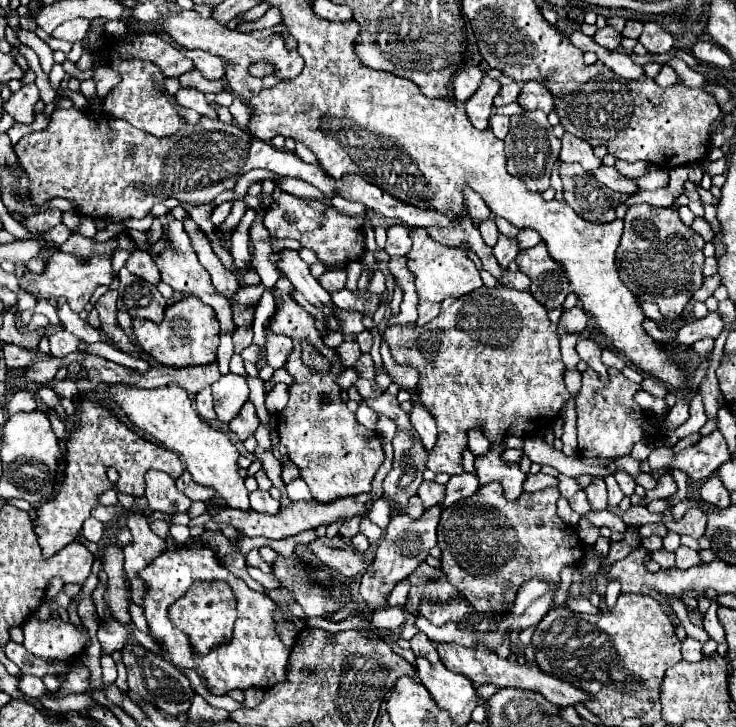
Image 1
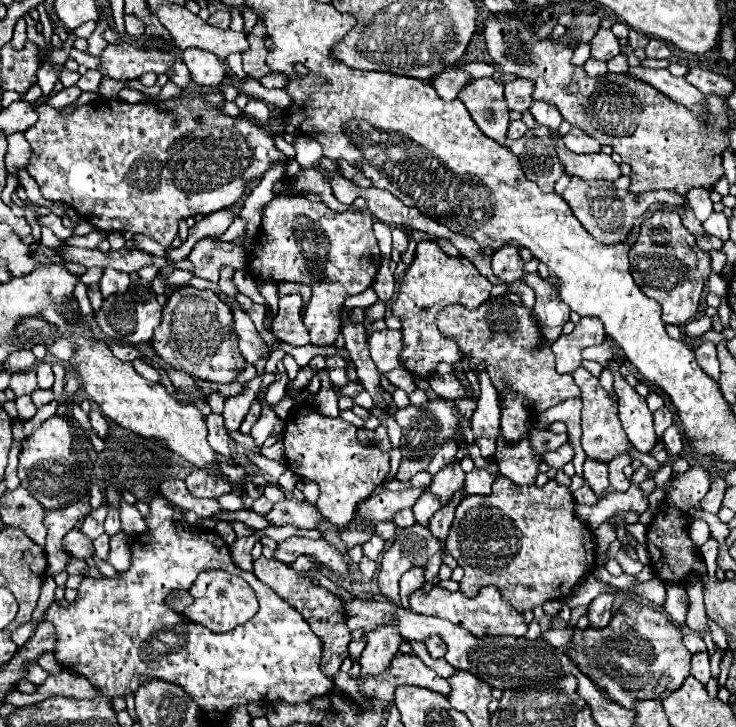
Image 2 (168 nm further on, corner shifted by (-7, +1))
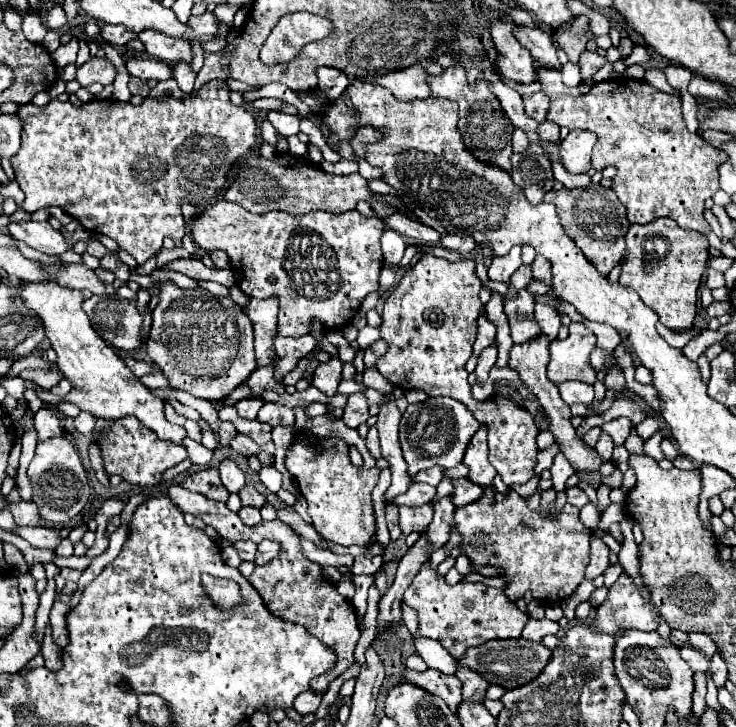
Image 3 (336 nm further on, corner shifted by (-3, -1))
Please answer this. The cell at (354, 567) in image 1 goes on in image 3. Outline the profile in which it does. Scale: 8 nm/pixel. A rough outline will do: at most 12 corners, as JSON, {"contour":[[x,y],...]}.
{"contour":[[261,542],[255,566],[267,564],[279,552],[277,542]]}

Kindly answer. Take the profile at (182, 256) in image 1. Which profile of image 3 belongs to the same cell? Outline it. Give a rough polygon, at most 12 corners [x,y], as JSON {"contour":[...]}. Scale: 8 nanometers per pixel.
{"contour":[[257,368],[249,378],[255,396],[265,390],[283,394],[285,388],[273,380],[273,368]]}

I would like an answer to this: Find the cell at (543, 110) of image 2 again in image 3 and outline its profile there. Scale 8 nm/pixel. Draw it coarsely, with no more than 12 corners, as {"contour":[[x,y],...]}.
{"contour":[[549,120],[539,124],[541,142],[559,142],[559,126]]}

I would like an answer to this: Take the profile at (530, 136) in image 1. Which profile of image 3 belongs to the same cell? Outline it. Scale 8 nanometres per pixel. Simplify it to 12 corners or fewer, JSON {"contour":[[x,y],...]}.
{"contour":[[531,150],[511,156],[511,180],[531,204],[553,188],[551,162]]}

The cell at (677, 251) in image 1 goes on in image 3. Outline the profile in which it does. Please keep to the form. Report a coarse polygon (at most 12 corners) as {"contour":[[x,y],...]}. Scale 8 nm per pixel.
{"contour":[[631,224],[619,284],[689,330],[707,238]]}

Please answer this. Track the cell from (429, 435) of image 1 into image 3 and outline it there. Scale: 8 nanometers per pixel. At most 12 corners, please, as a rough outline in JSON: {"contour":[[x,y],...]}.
{"contour":[[443,468],[419,472],[413,480],[437,486],[443,478]]}

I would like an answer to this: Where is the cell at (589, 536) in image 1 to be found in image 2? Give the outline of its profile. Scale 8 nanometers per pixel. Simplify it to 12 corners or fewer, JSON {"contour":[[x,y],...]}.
{"contour":[[587,484],[573,492],[577,504],[597,504],[599,498]]}

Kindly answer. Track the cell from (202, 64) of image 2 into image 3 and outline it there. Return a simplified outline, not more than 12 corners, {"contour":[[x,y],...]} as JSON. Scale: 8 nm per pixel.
{"contour":[[187,62],[173,64],[173,80],[189,94],[195,72]]}

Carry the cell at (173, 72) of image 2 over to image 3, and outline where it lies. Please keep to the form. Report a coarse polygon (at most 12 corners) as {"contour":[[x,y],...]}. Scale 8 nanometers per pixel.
{"contour":[[129,58],[125,68],[143,82],[169,80],[171,66],[153,58]]}

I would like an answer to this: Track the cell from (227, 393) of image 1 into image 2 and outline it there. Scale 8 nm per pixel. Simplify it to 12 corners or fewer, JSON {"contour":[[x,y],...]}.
{"contour":[[267,356],[256,365],[257,375],[241,394],[225,398],[227,430],[237,430],[259,394]]}

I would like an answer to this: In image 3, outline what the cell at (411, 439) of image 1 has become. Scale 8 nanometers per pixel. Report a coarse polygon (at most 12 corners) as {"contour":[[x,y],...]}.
{"contour":[[453,398],[409,404],[399,442],[417,474],[463,460],[479,422]]}

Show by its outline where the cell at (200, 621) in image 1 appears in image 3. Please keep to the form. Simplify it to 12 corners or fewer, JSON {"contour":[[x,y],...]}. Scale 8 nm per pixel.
{"contour":[[203,574],[203,588],[219,608],[239,602],[239,586]]}

